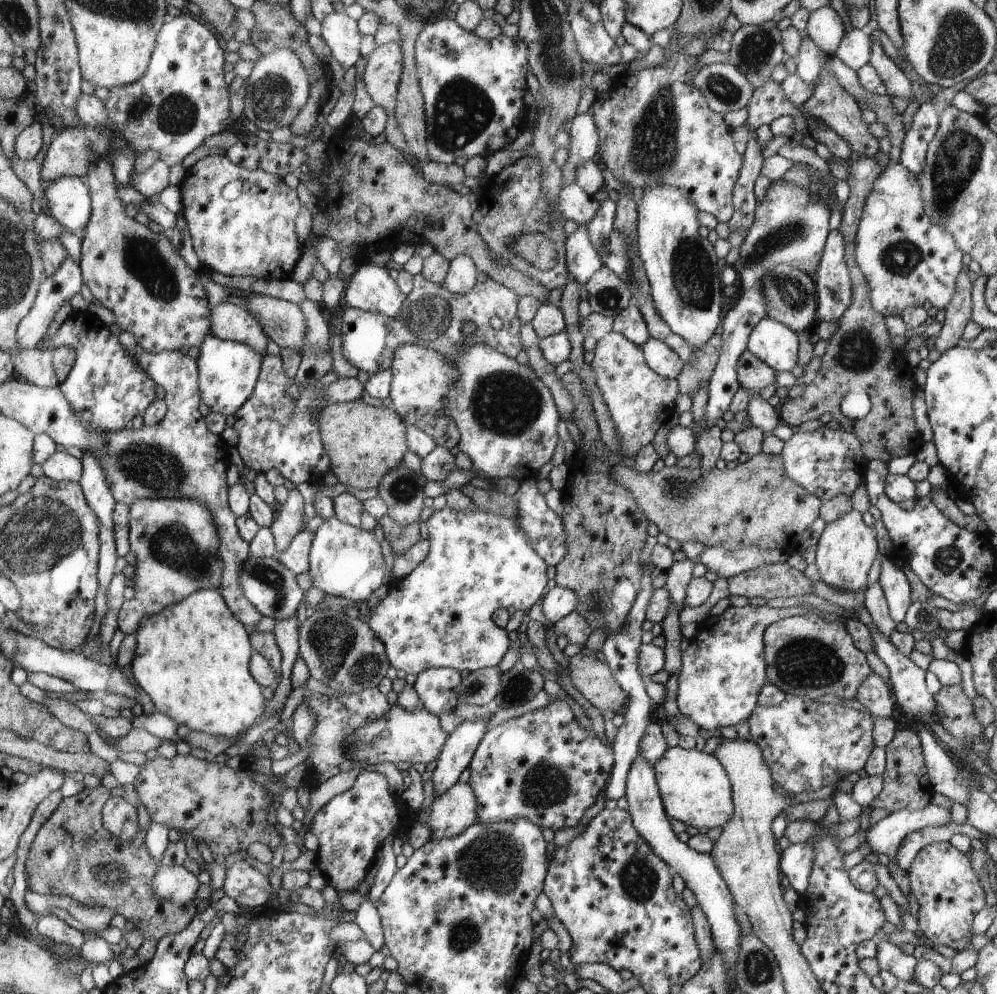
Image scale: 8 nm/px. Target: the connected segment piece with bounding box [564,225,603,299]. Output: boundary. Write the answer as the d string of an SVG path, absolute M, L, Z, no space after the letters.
M578 225L576 232L567 236L564 244L567 272L580 282L581 299L586 299L584 284L603 266L600 256L594 250L586 226Z

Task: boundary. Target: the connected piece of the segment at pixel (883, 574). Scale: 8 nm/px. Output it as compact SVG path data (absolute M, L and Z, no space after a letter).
M889 556L882 557L879 576L880 586L889 607L890 617L897 624L904 624L904 618L912 601L912 586L903 570L894 564Z

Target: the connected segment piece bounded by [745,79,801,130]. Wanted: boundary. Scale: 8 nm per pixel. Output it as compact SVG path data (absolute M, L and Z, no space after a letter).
M773 79L755 88L746 109L748 119L745 124L752 130L757 130L763 125L769 126L774 120L785 115L790 117L801 115L800 109L786 98L780 83Z

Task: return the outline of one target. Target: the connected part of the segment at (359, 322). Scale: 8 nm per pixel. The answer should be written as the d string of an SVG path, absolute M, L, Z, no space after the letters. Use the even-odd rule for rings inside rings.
M421 274L413 276L413 290L407 296L405 313L390 318L384 314L346 308L340 312L342 318L342 352L348 362L359 370L370 375L390 369L392 358L398 346L416 344L422 348L436 350L442 356L454 356L465 345L474 342L486 342L495 350L509 358L516 359L521 340L519 331L522 328L517 314L519 297L512 291L488 278L486 282L477 284L464 294L450 293L443 284L432 283ZM492 318L502 320L502 328L494 329L490 325ZM464 322L472 322L476 332L470 336L462 334Z

